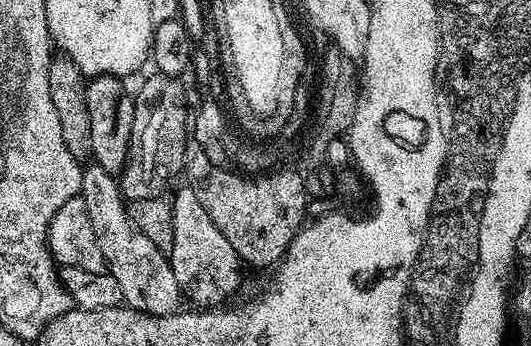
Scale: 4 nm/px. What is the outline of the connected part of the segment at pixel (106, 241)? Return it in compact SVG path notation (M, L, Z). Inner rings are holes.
M100 165L86 166L80 196L85 199L97 245L106 259L108 272L121 288L124 304L149 315L172 316L180 308L183 294L173 274L170 258L133 224L116 176Z

